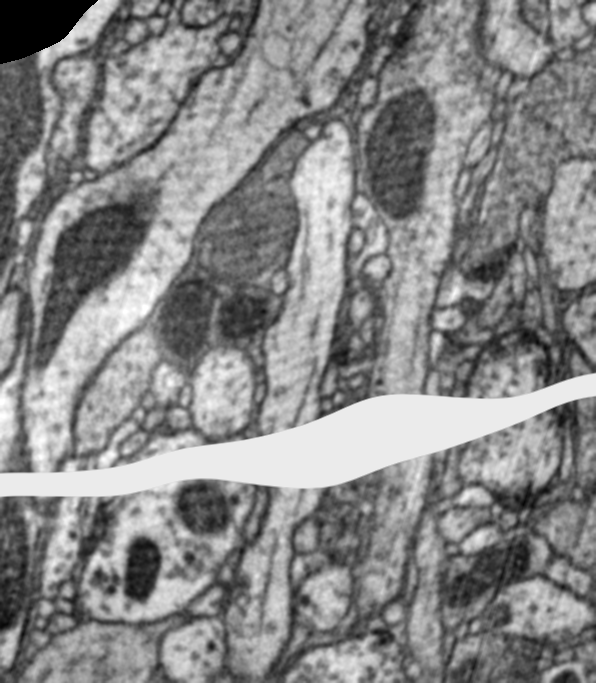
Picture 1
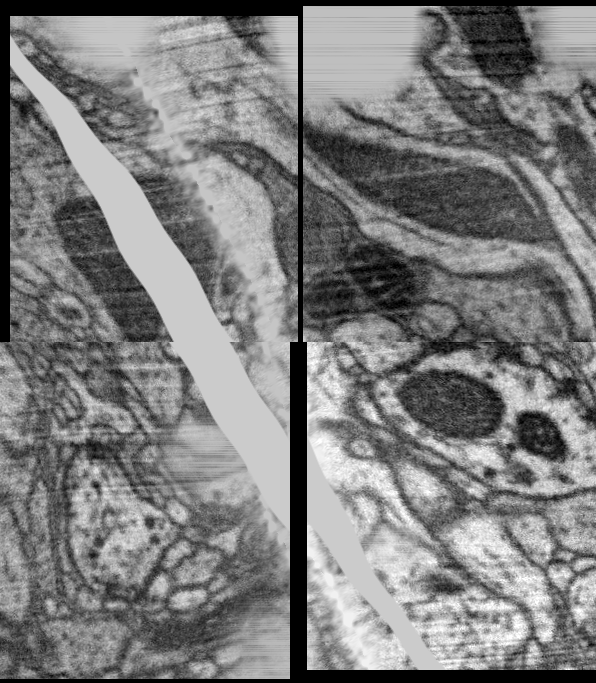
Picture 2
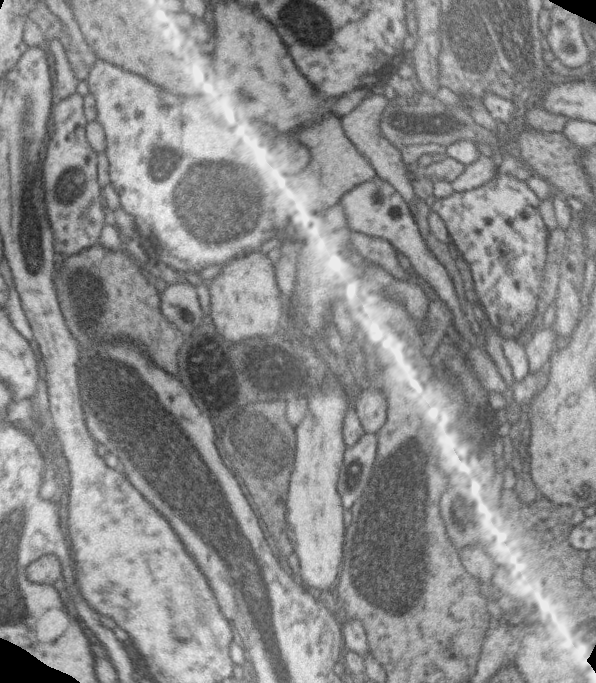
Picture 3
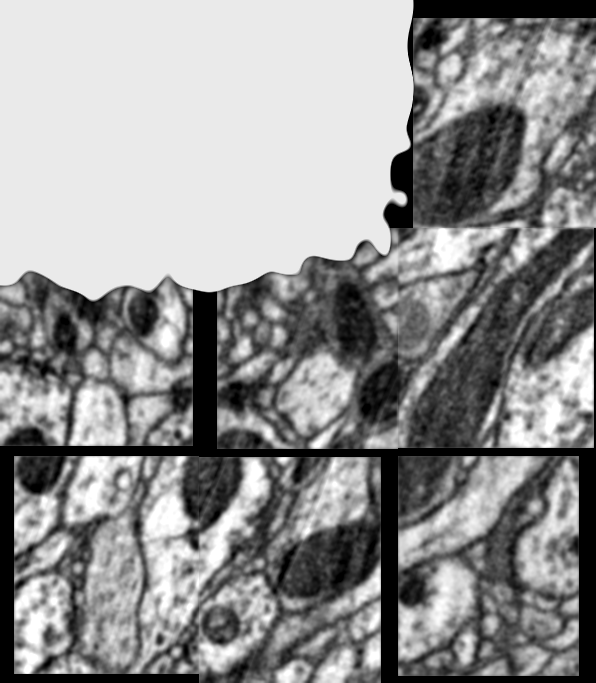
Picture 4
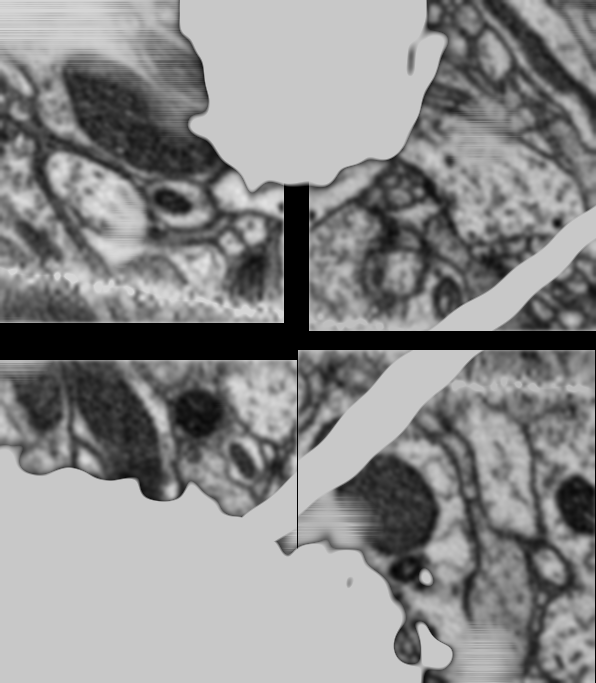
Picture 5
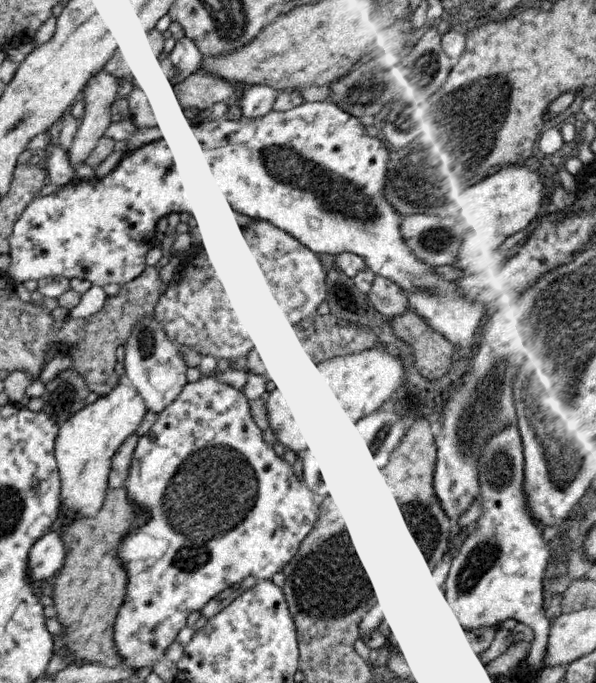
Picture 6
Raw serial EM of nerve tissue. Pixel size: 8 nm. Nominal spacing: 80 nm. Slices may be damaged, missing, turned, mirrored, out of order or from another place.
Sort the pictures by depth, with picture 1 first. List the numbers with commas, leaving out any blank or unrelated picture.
1, 2, 3, 4, 5, 6

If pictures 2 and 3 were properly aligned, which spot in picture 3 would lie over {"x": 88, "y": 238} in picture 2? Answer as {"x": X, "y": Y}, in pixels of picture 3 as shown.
{"x": 399, "y": 565}

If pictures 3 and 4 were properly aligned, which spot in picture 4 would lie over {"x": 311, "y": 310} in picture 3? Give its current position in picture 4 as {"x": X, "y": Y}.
{"x": 290, "y": 339}

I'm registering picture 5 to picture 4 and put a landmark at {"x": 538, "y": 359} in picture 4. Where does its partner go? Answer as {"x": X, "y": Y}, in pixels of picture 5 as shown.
{"x": 31, "y": 373}

